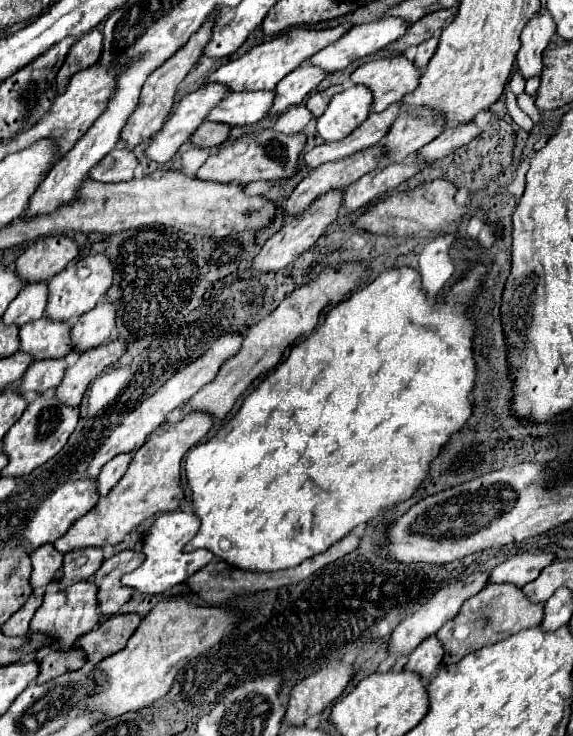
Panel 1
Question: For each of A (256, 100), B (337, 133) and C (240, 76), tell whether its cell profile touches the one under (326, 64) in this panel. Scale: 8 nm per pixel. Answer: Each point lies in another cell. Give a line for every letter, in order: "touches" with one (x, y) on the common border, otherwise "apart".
A: apart
B: apart
C: touches (329, 43)

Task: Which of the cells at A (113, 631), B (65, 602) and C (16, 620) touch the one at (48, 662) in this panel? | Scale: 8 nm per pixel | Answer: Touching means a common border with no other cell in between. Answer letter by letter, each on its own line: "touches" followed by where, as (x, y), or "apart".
A: touches (83, 652)
B: touches (62, 650)
C: apart

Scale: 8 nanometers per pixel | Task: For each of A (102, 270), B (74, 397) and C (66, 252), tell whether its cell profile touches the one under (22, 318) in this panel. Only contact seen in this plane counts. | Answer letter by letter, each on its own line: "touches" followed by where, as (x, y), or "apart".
A: touches (47, 298)
B: apart
C: touches (37, 281)

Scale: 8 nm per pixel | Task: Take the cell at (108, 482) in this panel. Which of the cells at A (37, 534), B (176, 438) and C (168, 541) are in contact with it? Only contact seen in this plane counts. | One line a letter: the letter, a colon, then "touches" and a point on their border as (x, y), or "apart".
A: touches (96, 489)
B: touches (121, 477)
C: apart

